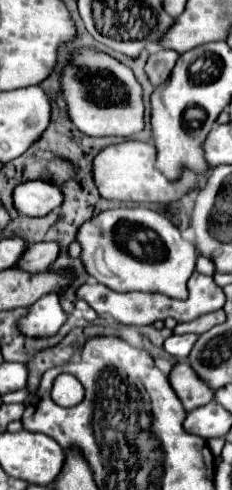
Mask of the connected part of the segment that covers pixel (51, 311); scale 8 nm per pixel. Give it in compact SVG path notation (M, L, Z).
M46 294L28 308L28 314L18 320L18 330L28 338L48 338L64 326L66 314L56 294Z

